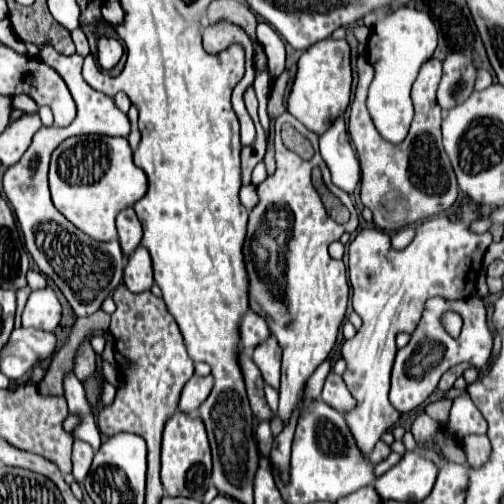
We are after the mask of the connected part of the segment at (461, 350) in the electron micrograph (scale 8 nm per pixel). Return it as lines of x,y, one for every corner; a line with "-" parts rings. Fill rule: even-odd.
430,298
426,302
426,312
422,316
422,324
416,328
412,334
410,342
398,350
394,368
392,368
392,386
390,386
390,402
398,412
410,412
416,406
420,406
438,386
440,376
460,364
468,362
478,370
484,370
492,352
492,332
488,328
488,318
486,318
486,308
480,298
470,298
470,300
442,300
442,298
-
454,310
456,314
462,316
464,326
458,338
452,338
444,326
442,326
442,316
446,312

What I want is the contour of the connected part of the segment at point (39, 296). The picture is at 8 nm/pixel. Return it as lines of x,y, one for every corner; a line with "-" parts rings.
52,288
34,290
26,302
26,308
22,312
22,326
24,328
36,328
44,332
54,332
60,324
62,308

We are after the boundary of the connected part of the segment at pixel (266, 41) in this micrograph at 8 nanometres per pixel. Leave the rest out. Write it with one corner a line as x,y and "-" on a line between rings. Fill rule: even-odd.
266,22
258,24
256,36
258,36
258,42
264,46
264,52
268,56
270,76
278,76
278,72
284,70
284,60
286,60
286,50
284,50
282,38

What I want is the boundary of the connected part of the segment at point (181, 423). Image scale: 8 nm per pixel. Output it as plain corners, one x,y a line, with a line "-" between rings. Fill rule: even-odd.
176,412
166,422
162,438
162,484
166,496
186,496
202,500
210,486
210,472
212,472
210,444
202,420
198,420
192,414

